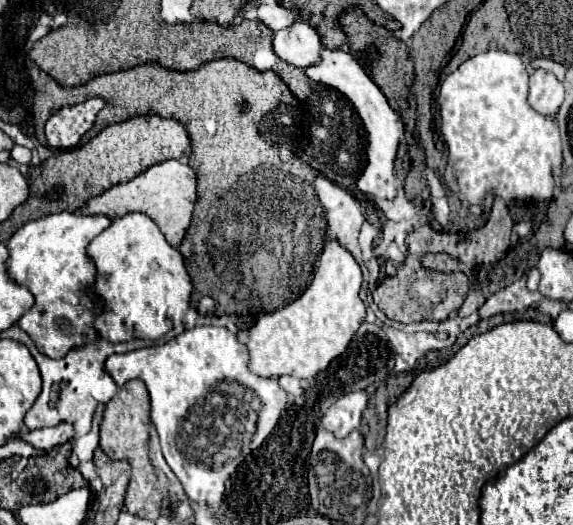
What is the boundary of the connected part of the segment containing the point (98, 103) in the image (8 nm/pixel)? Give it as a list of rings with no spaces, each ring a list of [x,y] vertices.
[[[91,97],[83,103],[63,107],[45,125],[47,143],[53,149],[71,149],[93,127],[95,115],[105,107],[105,99]]]

